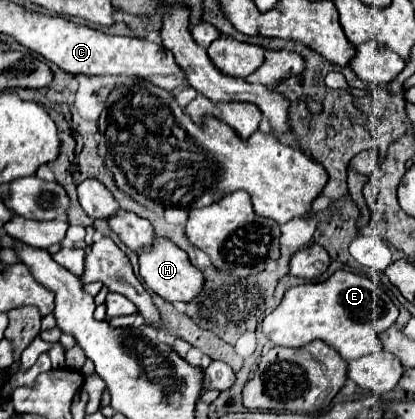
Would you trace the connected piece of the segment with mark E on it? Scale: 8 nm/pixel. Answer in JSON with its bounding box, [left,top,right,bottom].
[263,271,399,361]

